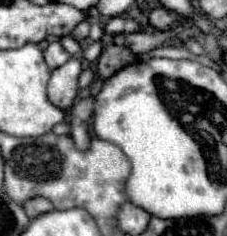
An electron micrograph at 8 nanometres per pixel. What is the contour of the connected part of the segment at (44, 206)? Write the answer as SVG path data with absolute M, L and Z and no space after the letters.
M35 197L35 199L29 199L23 207L25 207L27 217L29 217L29 219L35 219L35 217L51 211L51 209L53 209L53 203L47 201L47 199L43 199L43 197Z

